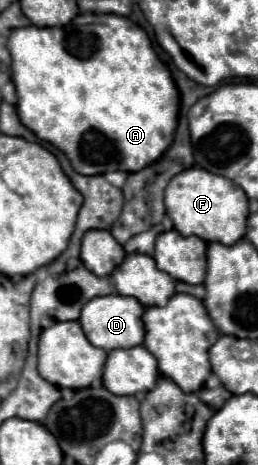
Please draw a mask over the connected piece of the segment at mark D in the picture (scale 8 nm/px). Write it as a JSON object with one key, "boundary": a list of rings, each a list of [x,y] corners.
{"boundary":[[[105,295],[91,299],[83,309],[79,323],[87,335],[87,339],[105,351],[111,349],[131,349],[143,343],[143,321],[139,317],[143,315],[143,305],[135,301],[135,297],[123,297],[123,295]]]}

